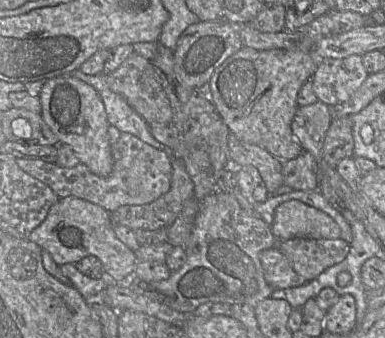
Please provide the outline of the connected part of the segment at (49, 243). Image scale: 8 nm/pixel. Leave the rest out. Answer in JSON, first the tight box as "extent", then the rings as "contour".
{"extent":[29,196,137,283],"contour":[[[68,196],[59,198],[52,205],[45,220],[30,234],[29,240],[46,250],[59,266],[76,264],[86,256],[100,259],[106,275],[112,283],[127,282],[135,274],[137,257],[132,249],[116,236],[111,213],[87,200]]]}

